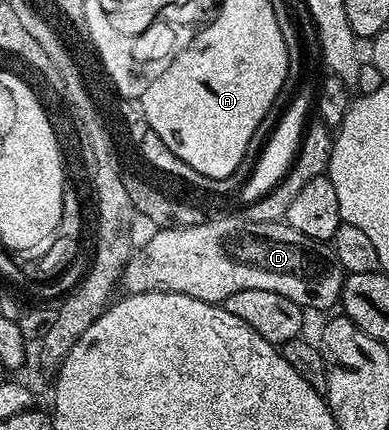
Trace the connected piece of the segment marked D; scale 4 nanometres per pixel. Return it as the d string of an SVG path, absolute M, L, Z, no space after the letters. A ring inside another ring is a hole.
M214 218L203 220L195 226L172 226L160 228L152 240L141 248L142 254L135 253L126 272L122 276L121 285L126 286L125 293L145 294L152 290L162 290L165 294L183 294L196 300L225 303L232 292L240 292L244 288L264 288L268 292L280 292L280 296L288 296L298 306L333 311L339 305L342 296L342 279L344 271L340 260L334 254L333 245L317 242L304 232L296 232L296 228L280 222L251 222L242 218Z

